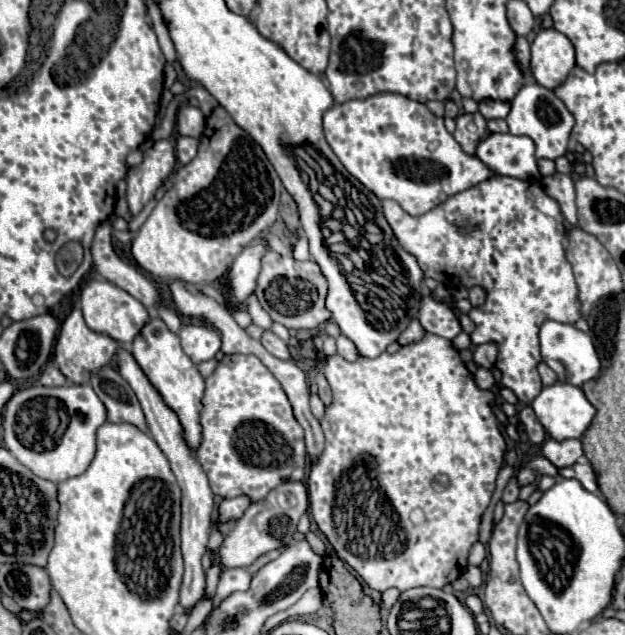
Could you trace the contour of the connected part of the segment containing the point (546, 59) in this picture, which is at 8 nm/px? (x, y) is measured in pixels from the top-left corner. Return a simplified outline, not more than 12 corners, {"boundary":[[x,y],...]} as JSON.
{"boundary":[[555,28],[531,44],[531,74],[549,90],[567,80],[575,48]]}

